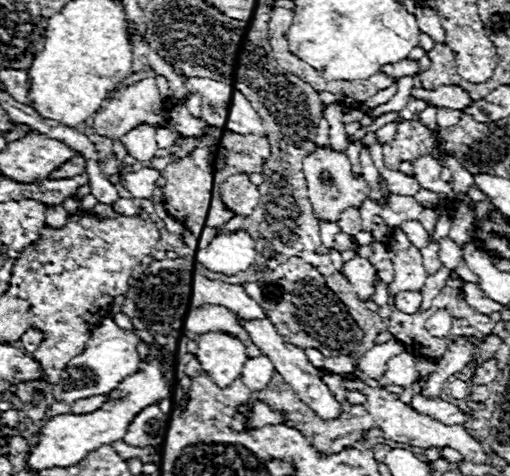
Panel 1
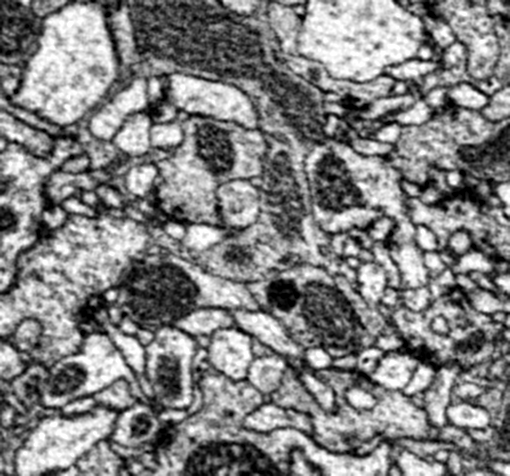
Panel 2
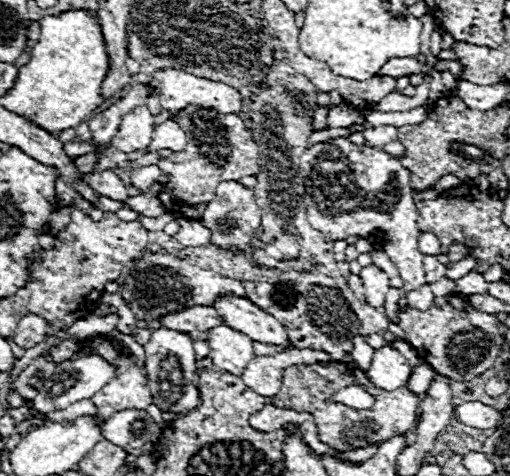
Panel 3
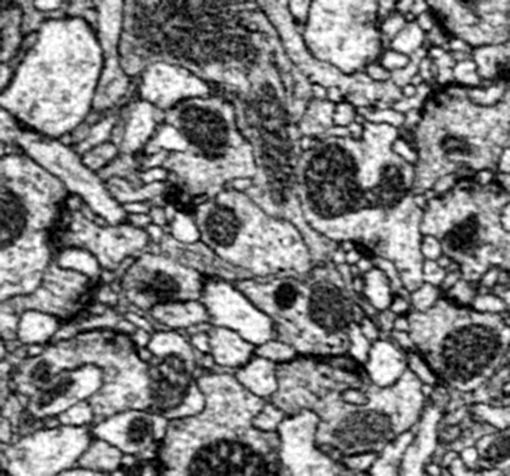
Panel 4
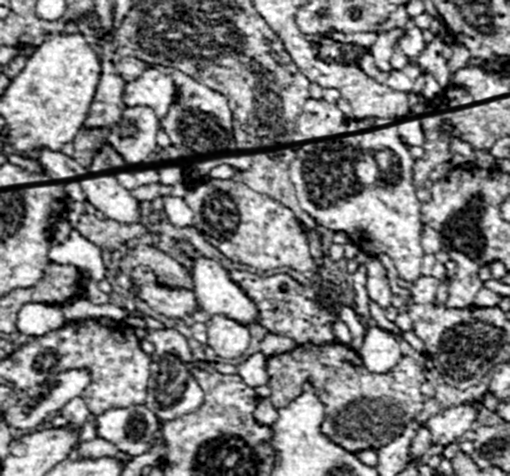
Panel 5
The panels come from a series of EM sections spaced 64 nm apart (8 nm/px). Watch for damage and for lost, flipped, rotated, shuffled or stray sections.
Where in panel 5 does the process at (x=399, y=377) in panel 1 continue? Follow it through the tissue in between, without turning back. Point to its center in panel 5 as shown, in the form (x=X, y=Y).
(x=381, y=351)

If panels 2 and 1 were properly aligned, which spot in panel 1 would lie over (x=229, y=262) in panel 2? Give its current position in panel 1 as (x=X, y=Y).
(x=221, y=260)

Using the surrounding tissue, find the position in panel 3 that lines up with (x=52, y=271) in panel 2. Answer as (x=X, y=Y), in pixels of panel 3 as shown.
(x=52, y=271)

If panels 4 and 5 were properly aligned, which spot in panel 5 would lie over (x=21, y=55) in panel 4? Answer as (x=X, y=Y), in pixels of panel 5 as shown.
(x=22, y=63)

